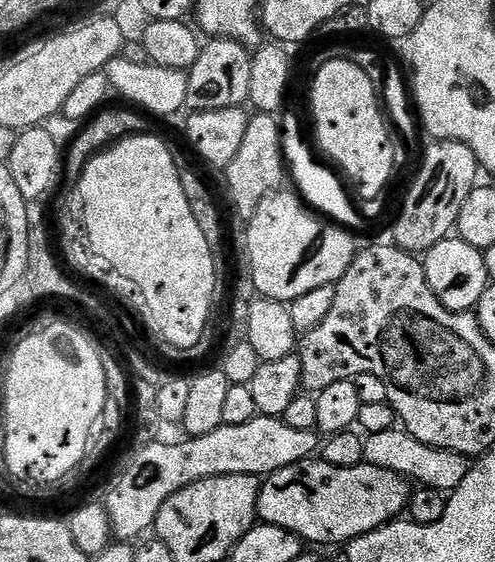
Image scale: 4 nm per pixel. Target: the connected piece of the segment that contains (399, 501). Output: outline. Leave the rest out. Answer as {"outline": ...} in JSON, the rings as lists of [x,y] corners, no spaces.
{"outline":[[[308,459],[299,465],[290,465],[270,474],[259,486],[258,520],[265,525],[276,525],[295,533],[304,542],[315,545],[346,546],[361,535],[369,535],[382,525],[402,518],[408,512],[413,496],[413,485],[407,477],[369,464],[357,467],[333,467],[322,459]]]}

